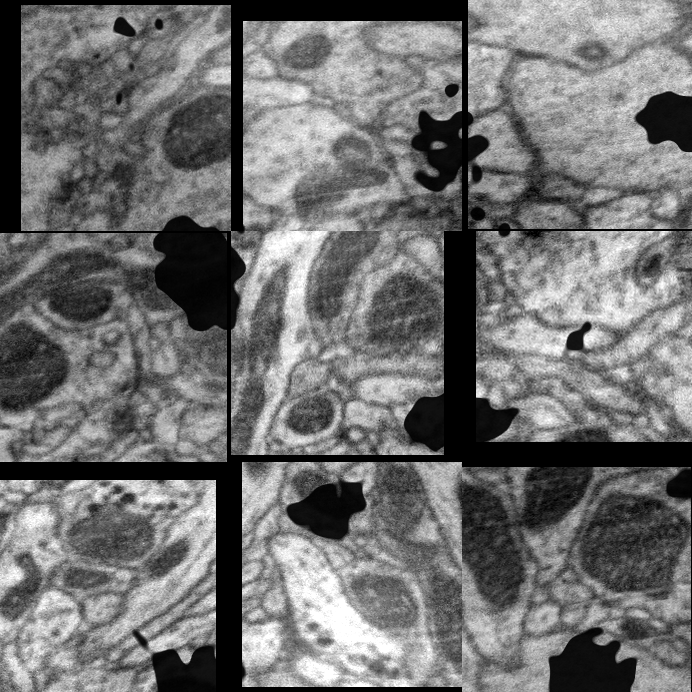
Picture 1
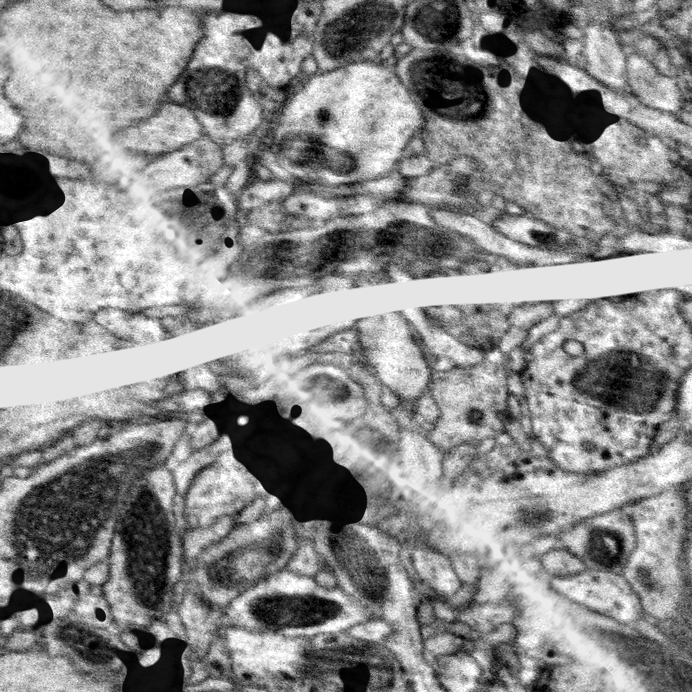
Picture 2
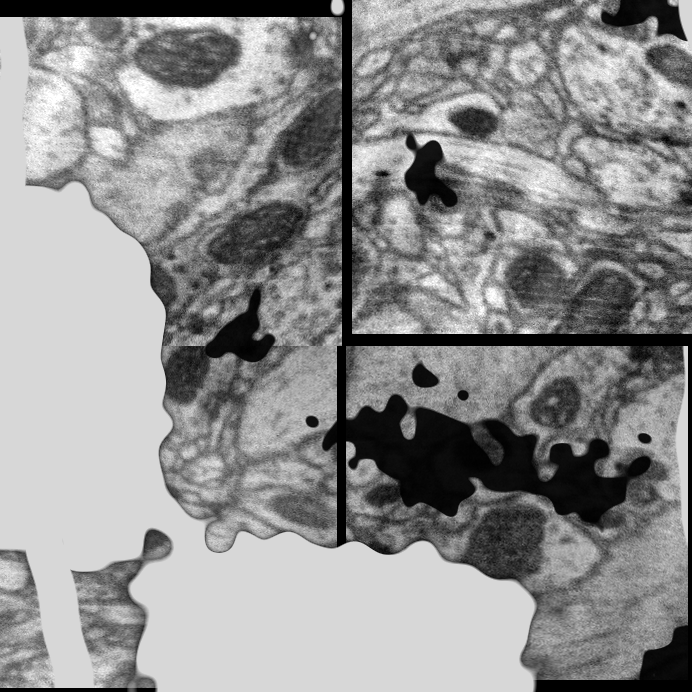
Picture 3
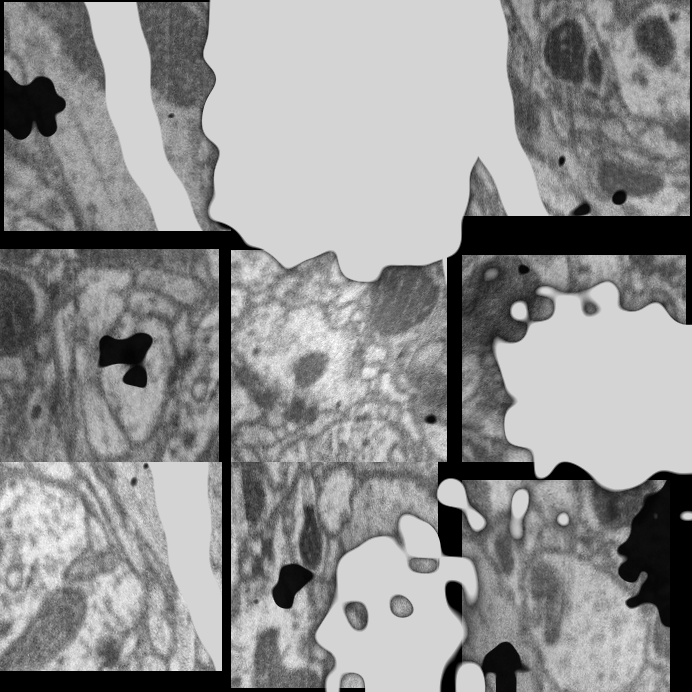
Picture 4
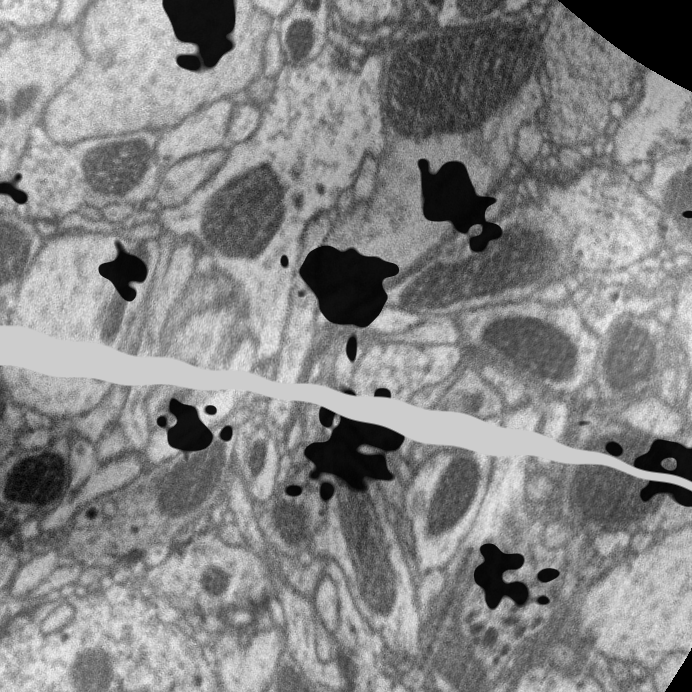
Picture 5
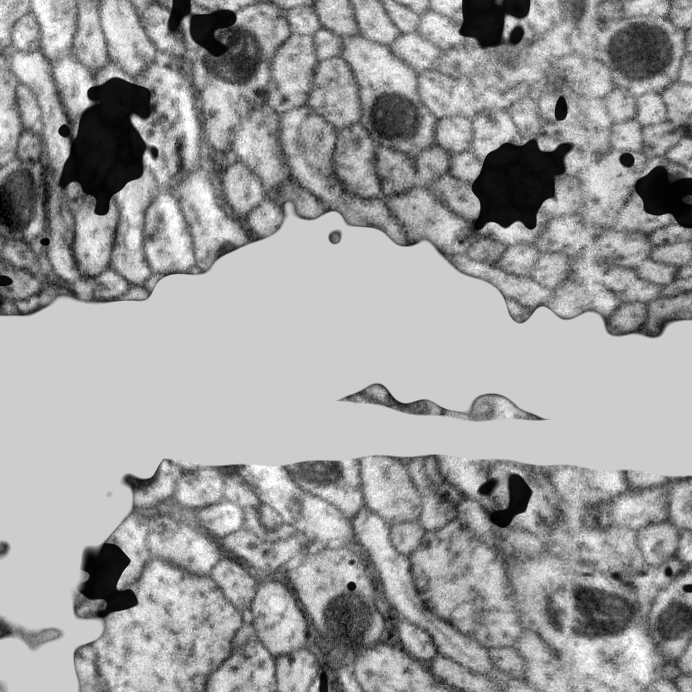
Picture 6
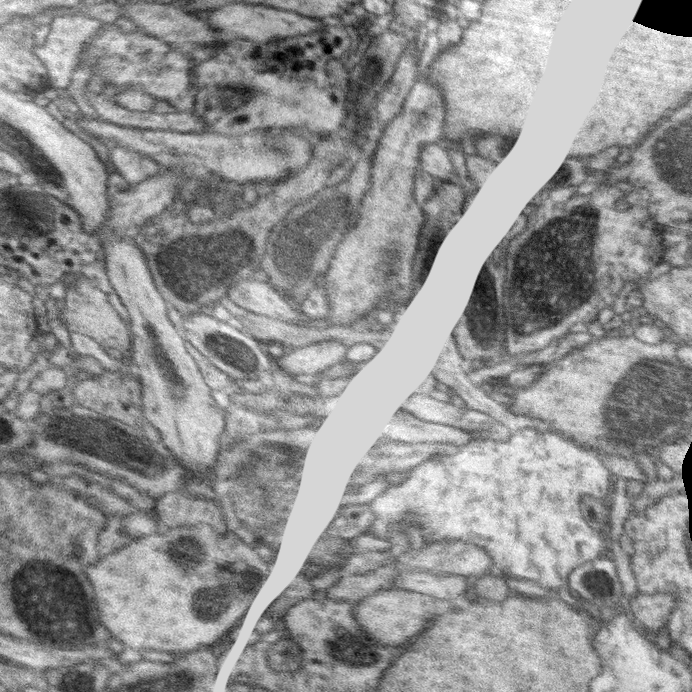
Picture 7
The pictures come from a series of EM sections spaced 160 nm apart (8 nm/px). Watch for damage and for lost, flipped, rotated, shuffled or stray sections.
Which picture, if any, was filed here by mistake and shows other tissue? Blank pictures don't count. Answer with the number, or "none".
6

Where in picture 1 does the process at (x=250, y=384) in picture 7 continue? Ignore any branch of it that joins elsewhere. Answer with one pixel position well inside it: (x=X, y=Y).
(x=308, y=374)

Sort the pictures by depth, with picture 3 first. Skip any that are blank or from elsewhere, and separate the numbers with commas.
3, 4, 5, 2, 7, 1

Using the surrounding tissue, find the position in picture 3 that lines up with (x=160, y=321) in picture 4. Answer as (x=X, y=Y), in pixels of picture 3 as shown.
(x=600, y=151)

